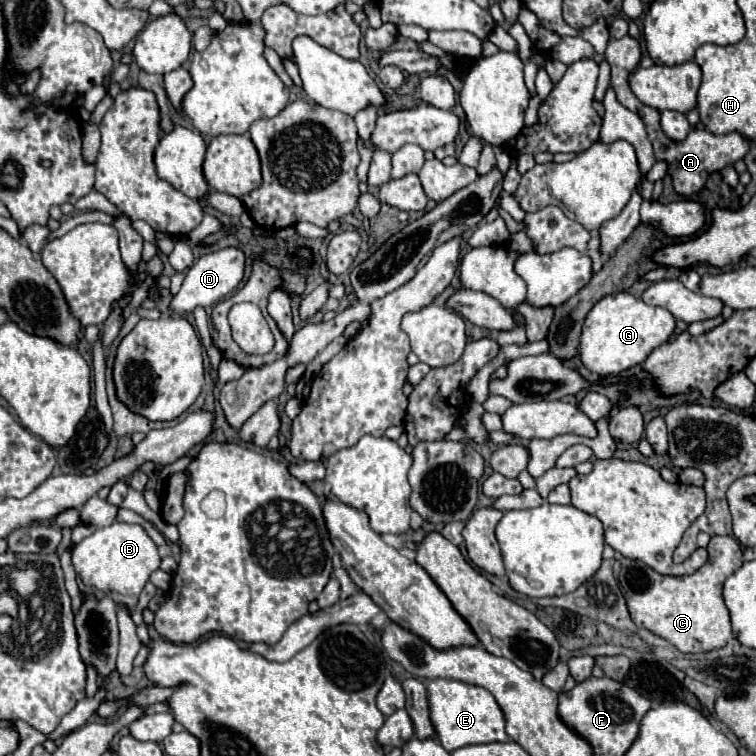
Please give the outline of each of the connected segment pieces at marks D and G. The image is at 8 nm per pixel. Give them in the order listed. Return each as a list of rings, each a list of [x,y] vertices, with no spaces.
[[[223,248],[223,250],[217,250],[217,252],[207,252],[187,270],[183,286],[173,296],[173,300],[169,304],[169,310],[173,314],[181,316],[181,314],[193,312],[197,306],[207,308],[207,306],[217,304],[223,296],[227,296],[229,292],[233,292],[239,286],[239,282],[243,280],[243,272],[245,272],[245,256],[243,256],[241,250]]]
[[[617,292],[601,298],[587,314],[579,344],[579,358],[589,372],[599,376],[621,374],[641,364],[653,348],[669,340],[673,330],[675,318],[669,310],[661,306],[649,306],[629,292]]]

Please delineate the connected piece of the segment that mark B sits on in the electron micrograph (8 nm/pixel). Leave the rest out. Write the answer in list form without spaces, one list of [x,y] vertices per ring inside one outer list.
[[[113,522],[105,528],[97,528],[73,548],[71,556],[79,588],[85,588],[85,592],[97,592],[97,596],[113,596],[115,602],[121,602],[127,608],[137,604],[151,572],[155,572],[161,564],[157,544],[149,538],[145,528],[141,524],[127,522]]]

